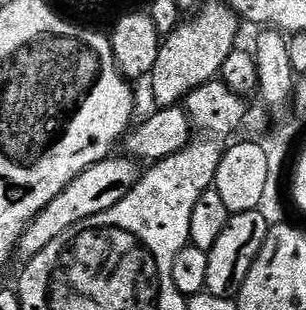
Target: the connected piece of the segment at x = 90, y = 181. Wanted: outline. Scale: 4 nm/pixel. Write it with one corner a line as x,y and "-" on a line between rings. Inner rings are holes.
112,155
106,161
81,171
81,175
77,175
77,179
73,179
73,183
69,183
69,187
65,187
65,191
61,191
61,195
57,195
57,199
53,199
53,203
49,203
49,207
45,207
45,211
38,213
33,223
25,227
25,235
19,240
18,260
23,263
31,261
69,227
93,219
93,215
101,215
109,211
109,207
117,207
117,203
121,203
121,199
125,199
139,182
140,176
140,162
126,155

